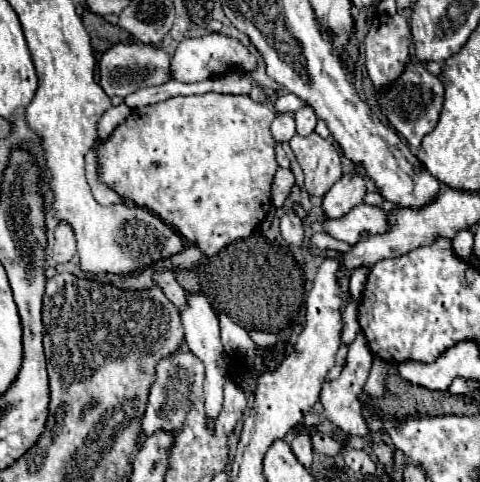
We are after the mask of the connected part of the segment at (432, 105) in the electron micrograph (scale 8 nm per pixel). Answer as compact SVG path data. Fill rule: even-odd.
M410 60L398 80L394 80L382 90L374 90L374 98L380 112L386 118L386 124L410 144L412 152L416 152L422 138L428 132L432 132L438 122L438 116L444 104L444 86L440 78L430 74L418 60Z

